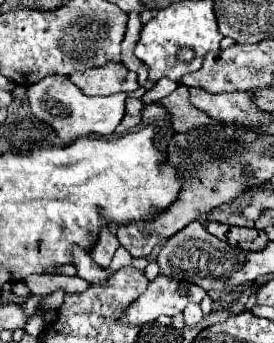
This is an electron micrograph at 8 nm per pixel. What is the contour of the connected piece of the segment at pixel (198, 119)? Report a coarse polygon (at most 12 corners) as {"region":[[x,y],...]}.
{"region":[[178,86],[158,100],[172,116],[174,132],[190,132],[222,122],[194,108],[188,88]]}

